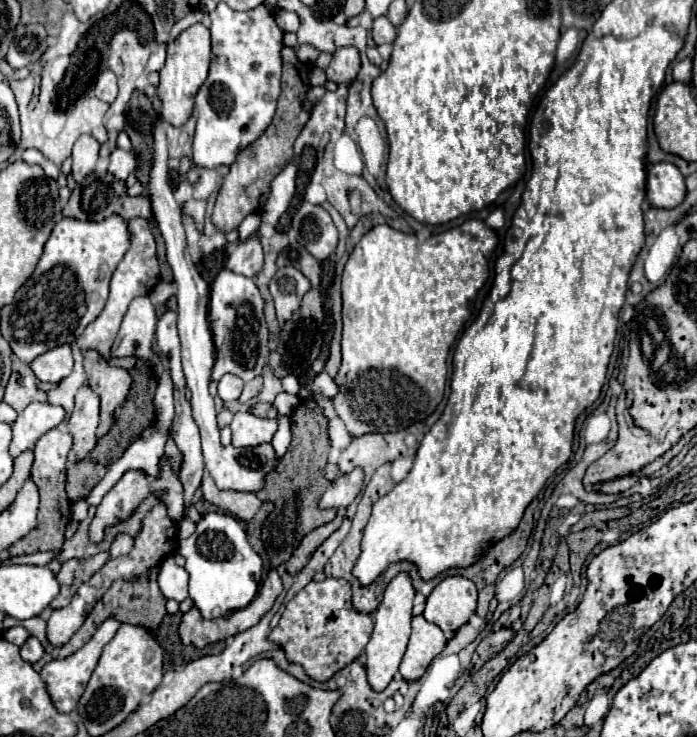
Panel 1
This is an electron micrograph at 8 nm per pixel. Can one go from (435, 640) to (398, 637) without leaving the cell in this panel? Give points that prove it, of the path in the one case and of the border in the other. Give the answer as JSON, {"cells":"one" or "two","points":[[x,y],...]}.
{"cells":"two","points":[[398,674],[399,665],[401,664],[402,658],[404,657],[404,654],[407,650],[407,645],[411,634],[411,621],[413,617]]}

